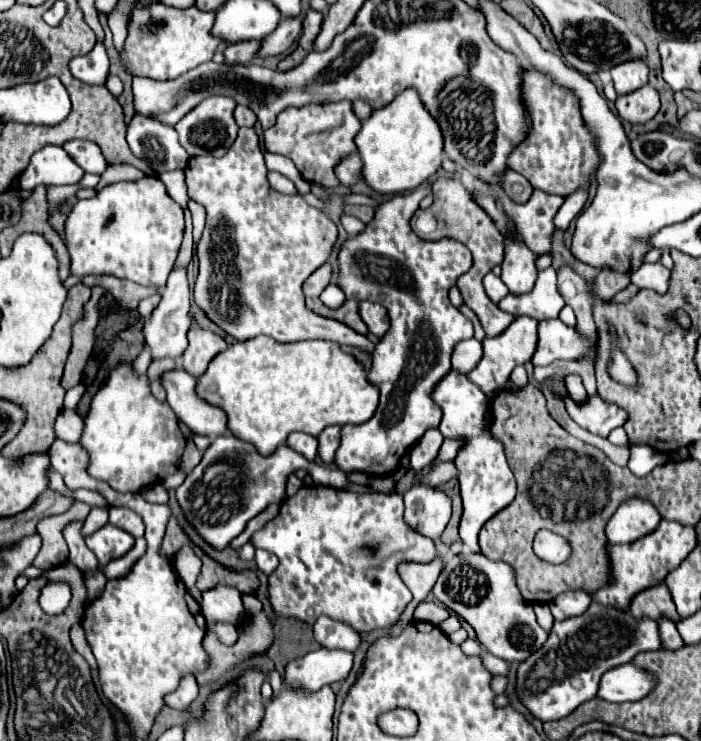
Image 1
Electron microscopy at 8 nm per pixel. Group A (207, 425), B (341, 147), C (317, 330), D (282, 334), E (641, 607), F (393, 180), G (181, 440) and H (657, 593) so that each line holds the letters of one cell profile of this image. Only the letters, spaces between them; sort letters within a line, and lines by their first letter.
A
B
C D
E H
F
G

